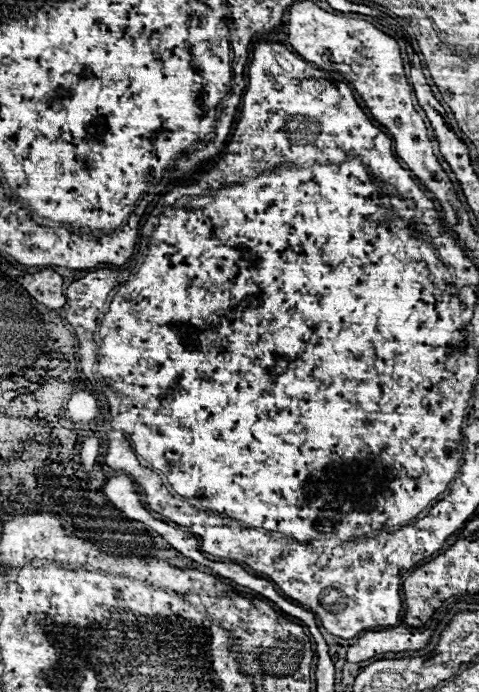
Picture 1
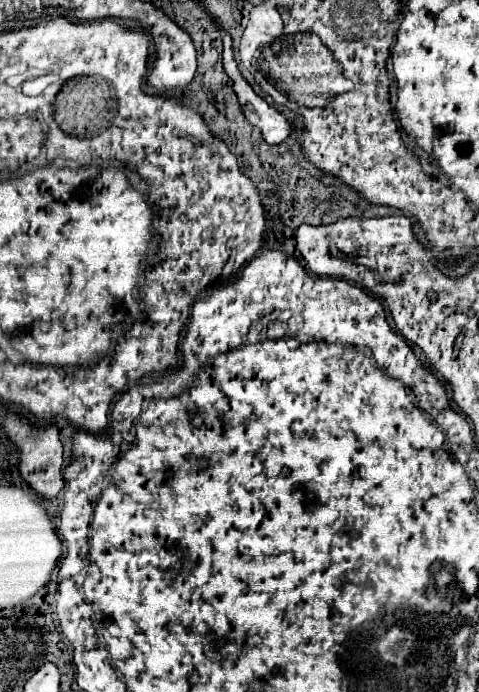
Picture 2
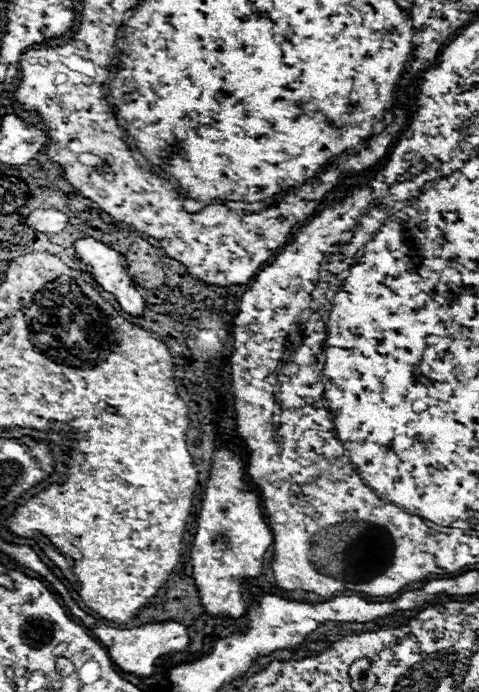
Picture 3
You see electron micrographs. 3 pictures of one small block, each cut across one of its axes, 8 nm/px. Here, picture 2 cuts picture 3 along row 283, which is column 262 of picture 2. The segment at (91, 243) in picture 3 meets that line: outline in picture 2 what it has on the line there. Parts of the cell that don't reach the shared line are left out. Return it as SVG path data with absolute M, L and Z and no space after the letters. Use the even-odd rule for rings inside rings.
M226 34L222 40L224 40L224 70L226 70L226 74L234 82L234 92L238 94L238 100L242 104L242 110L244 110L248 122L252 126L260 128L260 132L264 134L264 140L268 144L282 144L282 142L286 142L286 138L294 130L292 122L282 112L272 108L262 96L258 96L252 90L252 86L244 80L244 76L240 74L240 70L236 66L236 60L234 60L230 34Z

